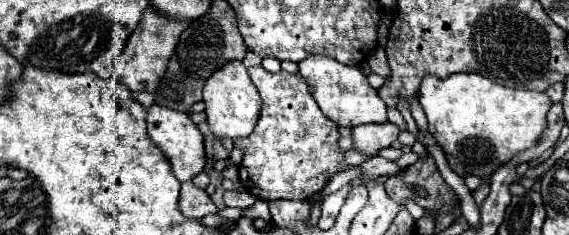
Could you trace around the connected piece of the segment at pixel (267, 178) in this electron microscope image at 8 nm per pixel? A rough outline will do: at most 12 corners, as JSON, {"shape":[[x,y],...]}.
{"shape":[[249,69],[263,109],[239,177],[307,201],[349,169],[309,85]]}

